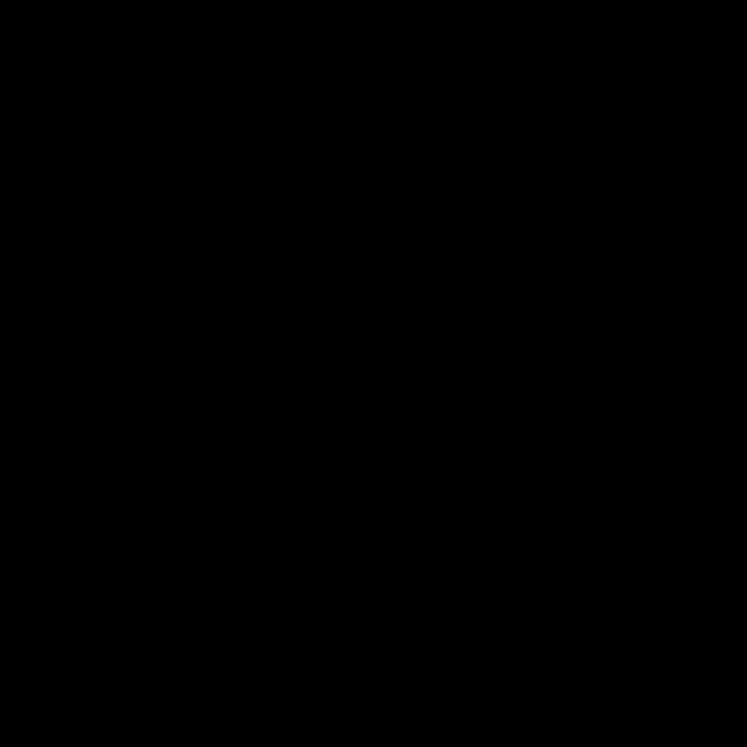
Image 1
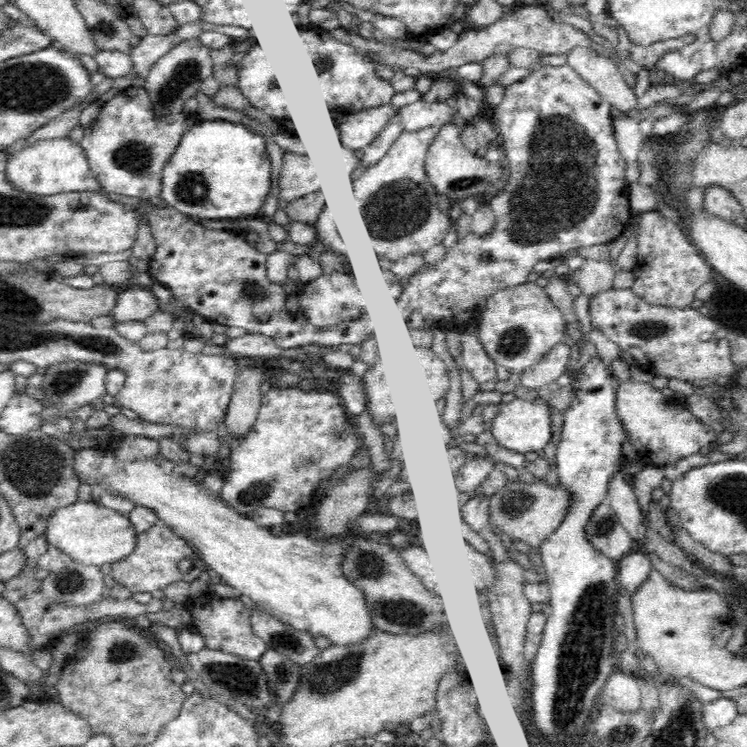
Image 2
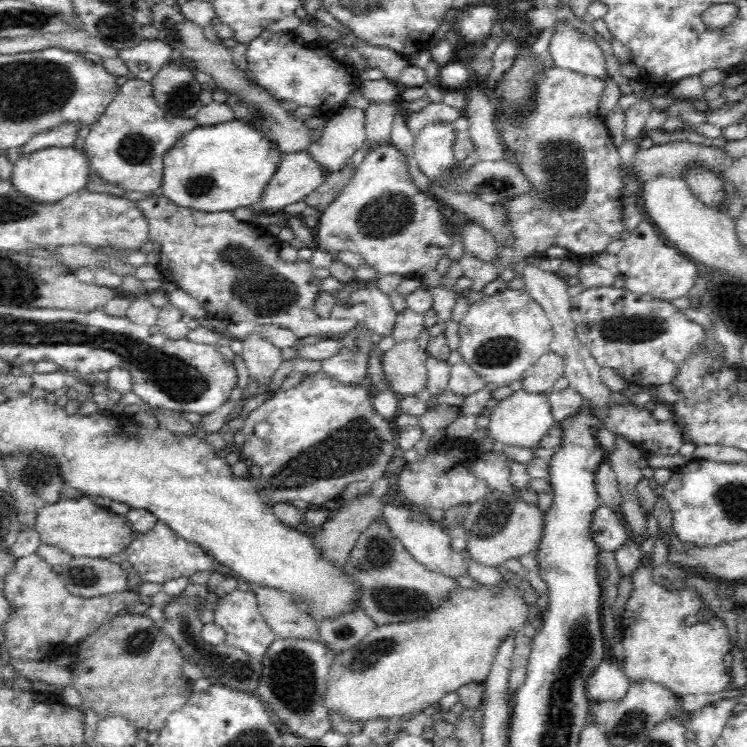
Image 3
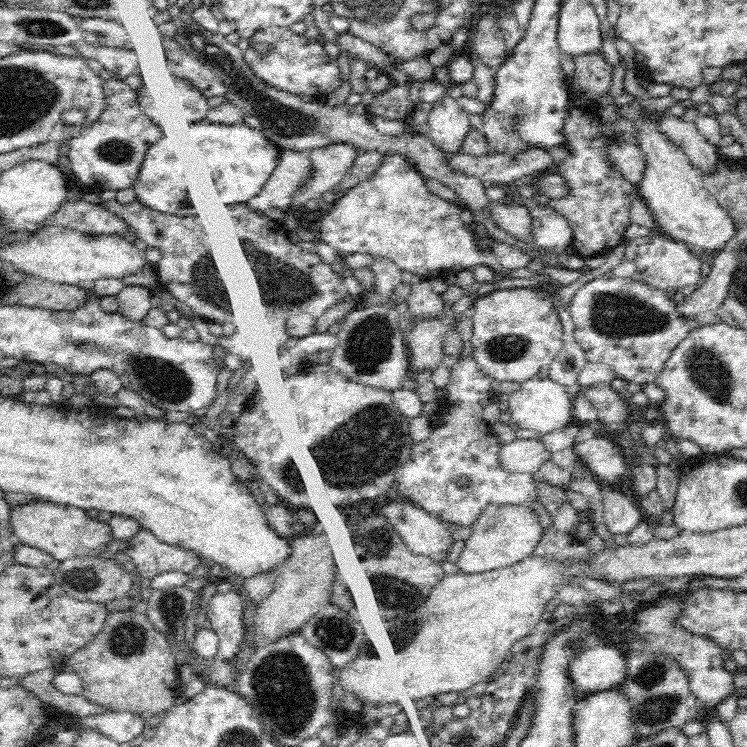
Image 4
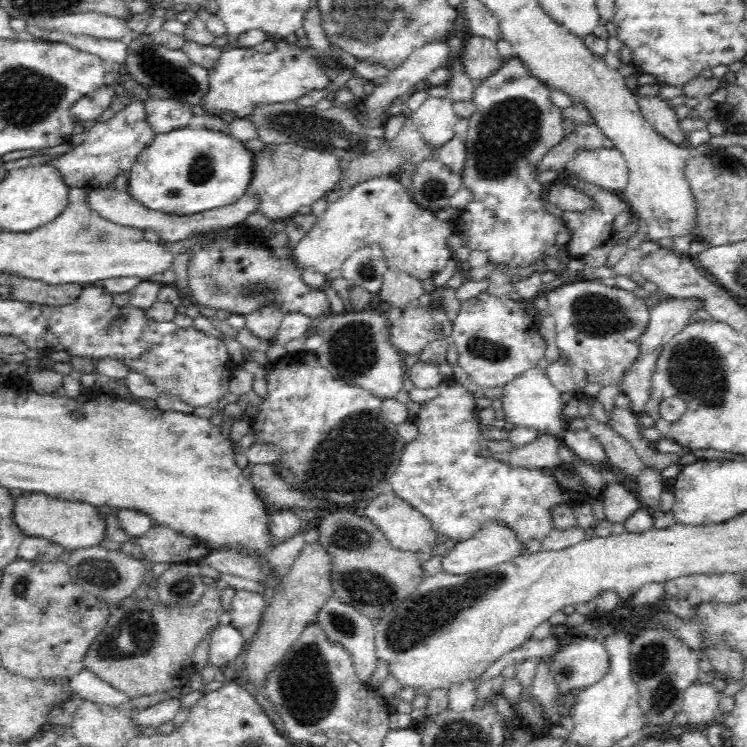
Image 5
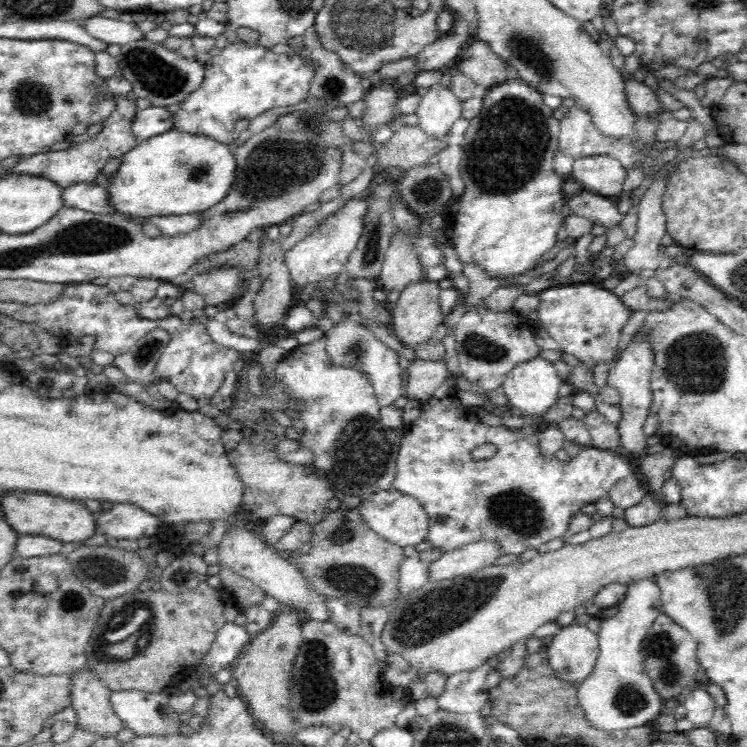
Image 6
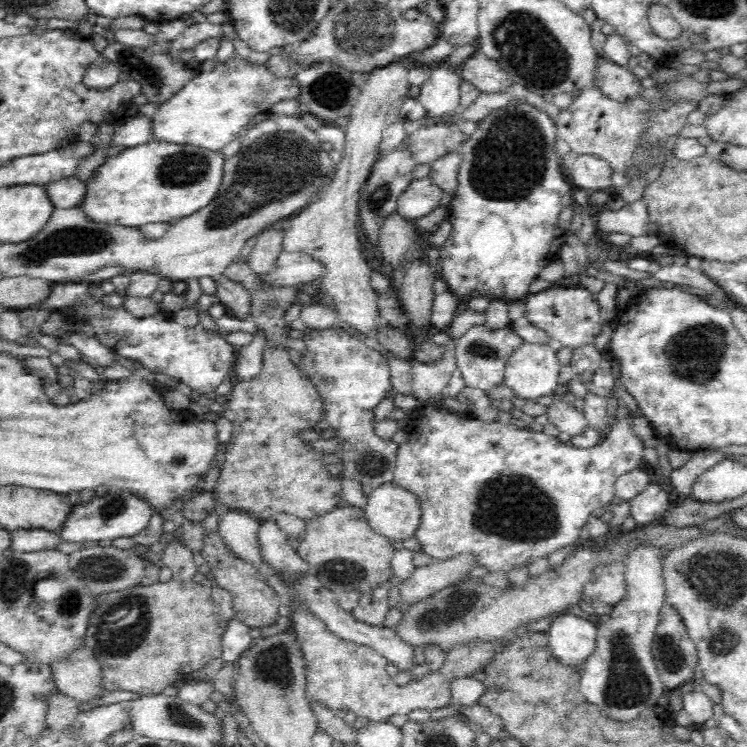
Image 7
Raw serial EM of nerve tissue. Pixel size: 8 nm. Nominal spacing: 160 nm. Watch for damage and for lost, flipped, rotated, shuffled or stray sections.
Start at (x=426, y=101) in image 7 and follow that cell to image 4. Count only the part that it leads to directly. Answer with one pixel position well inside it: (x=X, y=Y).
(x=449, y=125)

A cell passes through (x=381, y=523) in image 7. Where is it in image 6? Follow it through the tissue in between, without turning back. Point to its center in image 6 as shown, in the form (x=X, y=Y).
(x=401, y=519)

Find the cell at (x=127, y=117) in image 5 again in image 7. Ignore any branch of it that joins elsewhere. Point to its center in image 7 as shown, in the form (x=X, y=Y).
(x=63, y=163)

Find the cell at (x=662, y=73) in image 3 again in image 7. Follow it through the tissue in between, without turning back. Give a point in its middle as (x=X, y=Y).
(x=705, y=2)

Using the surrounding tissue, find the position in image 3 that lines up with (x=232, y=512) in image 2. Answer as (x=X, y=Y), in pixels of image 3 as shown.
(x=248, y=506)

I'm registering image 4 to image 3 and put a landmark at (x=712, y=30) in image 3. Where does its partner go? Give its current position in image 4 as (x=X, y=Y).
(x=717, y=28)

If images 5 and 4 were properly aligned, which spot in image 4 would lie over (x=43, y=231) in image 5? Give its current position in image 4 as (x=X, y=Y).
(x=36, y=234)

